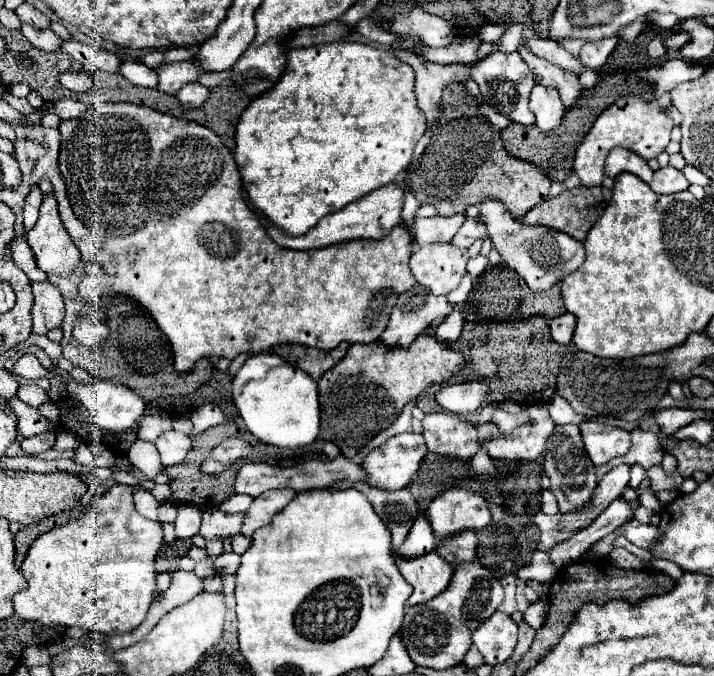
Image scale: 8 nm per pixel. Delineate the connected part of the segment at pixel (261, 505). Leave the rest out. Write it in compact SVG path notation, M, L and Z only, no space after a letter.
M286 488L286 490L270 490L270 492L264 492L262 496L254 498L252 506L246 512L242 534L252 536L258 528L268 526L272 522L272 516L276 516L276 512L284 510L284 506L288 506L288 502L292 502L296 496L298 496L298 492L292 492L290 488Z

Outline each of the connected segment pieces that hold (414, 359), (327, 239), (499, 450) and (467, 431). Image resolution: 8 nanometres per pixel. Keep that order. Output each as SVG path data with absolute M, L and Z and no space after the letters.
M420 334L408 348L390 348L384 342L376 340L372 344L352 344L348 354L324 372L324 376L318 382L320 392L320 410L322 410L322 438L328 442L334 442L344 456L354 458L376 434L386 430L402 412L404 404L414 400L426 386L430 384L444 384L456 374L464 364L464 356L460 352L454 352L446 348L442 342L438 342L430 334Z
M388 184L388 186L384 186L376 192L370 192L368 196L362 196L360 200L344 206L340 212L334 212L332 216L324 216L324 220L320 220L320 224L316 224L316 228L310 228L304 236L284 236L282 232L272 228L264 220L262 220L262 224L266 226L270 238L276 244L280 244L282 248L312 250L312 248L324 248L324 246L332 246L338 242L346 242L346 240L382 240L392 232L394 226L404 224L402 206L404 206L404 190L396 184Z
M548 404L528 408L534 426L520 426L510 434L500 434L494 440L494 456L506 461L536 461L544 448L546 436L554 430L554 420L548 414Z
M450 412L426 414L422 426L422 436L430 452L456 458L470 458L478 452L476 426L468 424L466 420L460 420Z

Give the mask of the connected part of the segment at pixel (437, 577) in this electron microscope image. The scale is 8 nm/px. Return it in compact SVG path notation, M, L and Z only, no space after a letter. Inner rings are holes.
M428 552L428 556L416 556L414 560L404 560L404 556L396 554L396 566L400 568L404 580L414 588L408 598L410 606L438 596L454 574L454 566L436 556L436 552Z

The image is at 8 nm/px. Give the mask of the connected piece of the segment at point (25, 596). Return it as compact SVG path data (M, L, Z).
M116 484L114 488L98 496L92 508L82 514L82 518L52 528L50 532L34 540L20 566L28 582L28 588L20 594L14 594L14 614L20 620L36 620L46 626L78 626L102 632L106 636L132 632L146 618L146 612L156 594L154 560L160 546L160 522L148 520L142 514L138 514L132 502L132 488L126 484Z

